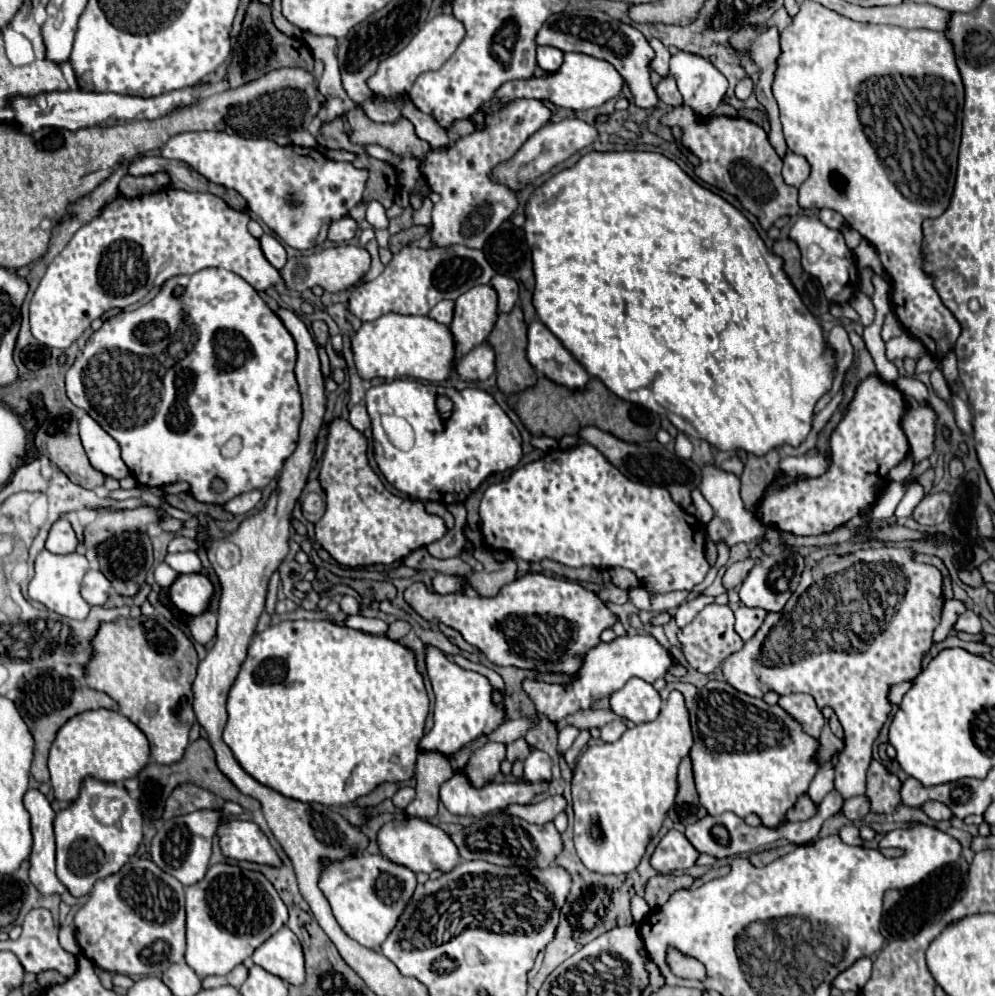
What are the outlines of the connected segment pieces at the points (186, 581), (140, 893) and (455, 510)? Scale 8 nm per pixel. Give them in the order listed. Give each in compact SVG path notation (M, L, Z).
M180 575L170 587L170 599L178 611L186 615L200 615L206 611L214 587L206 575Z
M132 857L118 873L96 881L90 899L74 915L74 933L82 953L100 969L124 975L160 975L172 963L180 963L186 951L184 937L184 885L164 873L154 861Z
M452 503L446 507L455 519L455 525L440 539L430 543L426 549L432 553L432 557L438 559L448 559L448 557L458 557L462 553L462 547L466 543L466 509L462 503Z

